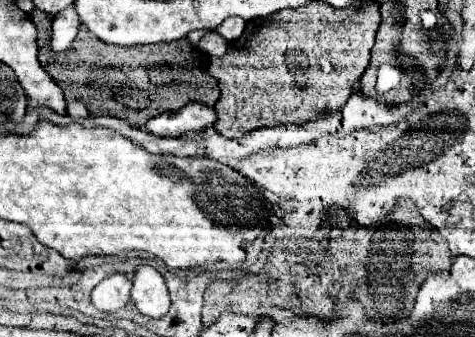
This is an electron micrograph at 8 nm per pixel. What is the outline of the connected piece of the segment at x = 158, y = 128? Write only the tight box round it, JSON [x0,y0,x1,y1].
[145,104,215,136]

